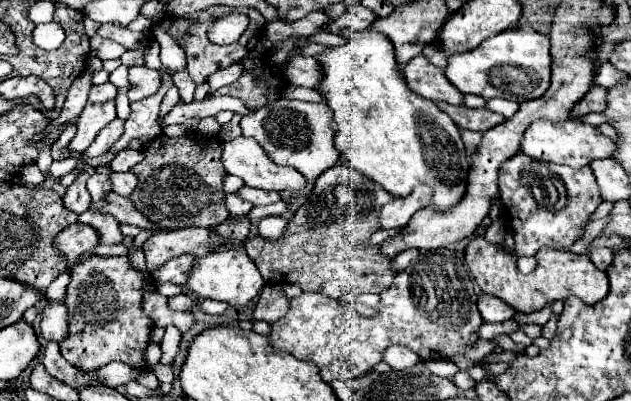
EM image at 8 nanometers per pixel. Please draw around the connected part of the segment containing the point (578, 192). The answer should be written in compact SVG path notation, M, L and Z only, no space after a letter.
M519 152L509 158L499 174L501 204L515 230L515 254L533 256L541 246L569 250L585 234L585 224L603 202L601 190L589 166L573 170L551 162L533 160Z

